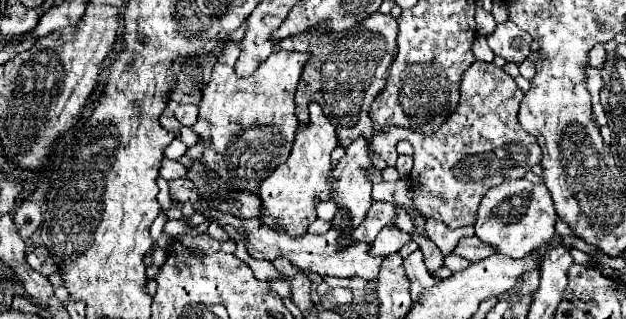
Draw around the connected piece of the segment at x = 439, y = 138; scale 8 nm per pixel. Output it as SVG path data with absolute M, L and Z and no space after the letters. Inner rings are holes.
M474 61L466 71L464 71L464 75L462 75L462 83L460 83L460 103L456 105L456 109L450 113L450 117L446 119L446 123L436 131L436 133L432 133L432 135L422 135L422 133L416 133L416 131L411 129L405 129L400 127L390 127L390 129L386 129L386 131L380 131L380 129L374 129L374 135L372 135L372 151L376 153L376 155L380 155L388 165L396 165L396 159L398 159L398 153L396 153L396 143L400 140L406 140L410 142L414 149L413 153L413 167L410 172L410 180L416 181L414 185L412 185L412 205L414 205L414 209L416 211L420 211L426 219L436 219L436 221L444 221L450 229L458 229L458 227L466 227L466 225L474 225L476 223L476 211L478 211L478 205L480 205L480 201L482 201L482 197L494 187L494 185L500 185L502 181L508 181L508 179L522 179L534 165L538 165L540 161L542 161L542 149L540 149L540 145L538 145L538 141L518 123L518 109L520 109L520 103L522 103L522 99L524 99L524 93L518 89L518 85L516 85L516 81L508 75L508 73L504 73L504 69L498 69L494 63L482 63L482 61ZM448 187L468 187L468 201L466 201L466 205L464 205L464 201L458 197L458 199L450 199L450 195L460 195L460 191L458 193L454 193L454 189L452 189L452 193L450 193L450 189ZM436 199L442 199L442 205L440 205L440 211L438 211L438 203L436 203Z

